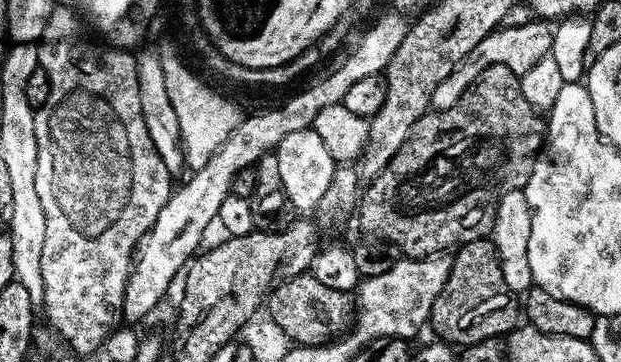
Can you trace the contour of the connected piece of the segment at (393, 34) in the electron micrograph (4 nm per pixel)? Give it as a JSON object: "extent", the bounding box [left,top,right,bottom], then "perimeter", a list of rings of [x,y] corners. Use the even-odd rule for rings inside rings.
{"extent":[121,16,409,325],"perimeter":[[[399,16],[381,17],[360,38],[359,45],[351,52],[351,57],[336,72],[329,73],[324,80],[309,85],[304,92],[297,93],[292,100],[285,101],[280,108],[271,108],[268,112],[255,112],[252,116],[244,115],[229,134],[229,138],[225,138],[225,142],[213,154],[213,158],[209,158],[205,166],[194,169],[190,173],[191,177],[180,188],[178,185],[172,191],[165,206],[161,206],[161,214],[157,214],[157,222],[153,222],[147,235],[139,241],[131,277],[127,279],[125,286],[121,313],[122,319],[128,325],[137,325],[135,323],[138,320],[145,319],[166,298],[175,275],[177,280],[192,257],[200,251],[199,243],[202,242],[207,227],[216,223],[221,202],[225,202],[225,198],[232,195],[231,183],[239,171],[258,164],[262,156],[274,153],[279,147],[281,138],[293,134],[293,130],[305,130],[312,127],[317,114],[325,110],[325,106],[340,103],[349,91],[349,86],[353,86],[353,82],[357,82],[360,78],[380,75],[386,69],[397,46],[401,46],[409,27],[408,21],[403,21],[404,17]]]}

